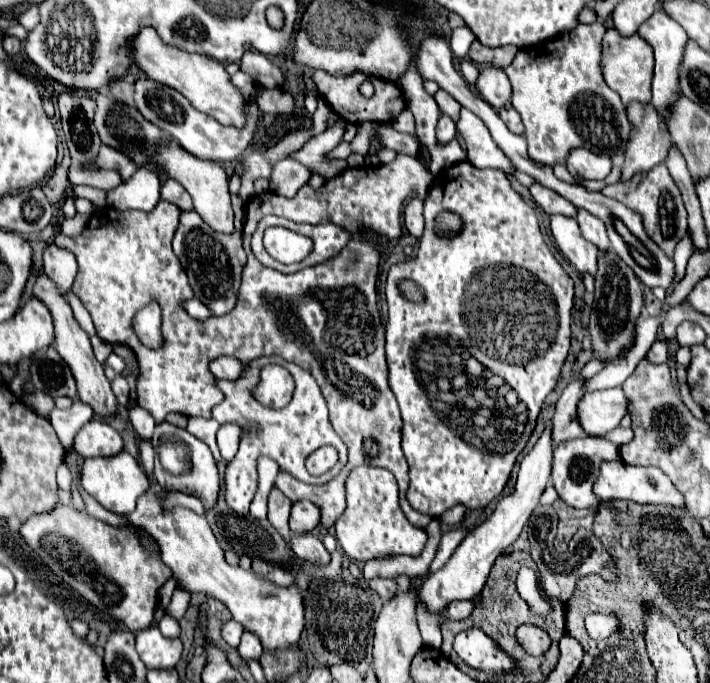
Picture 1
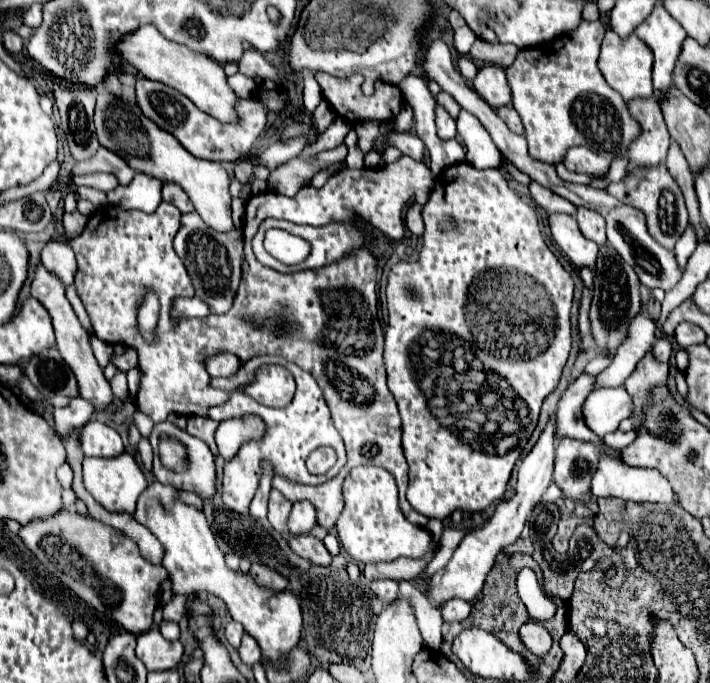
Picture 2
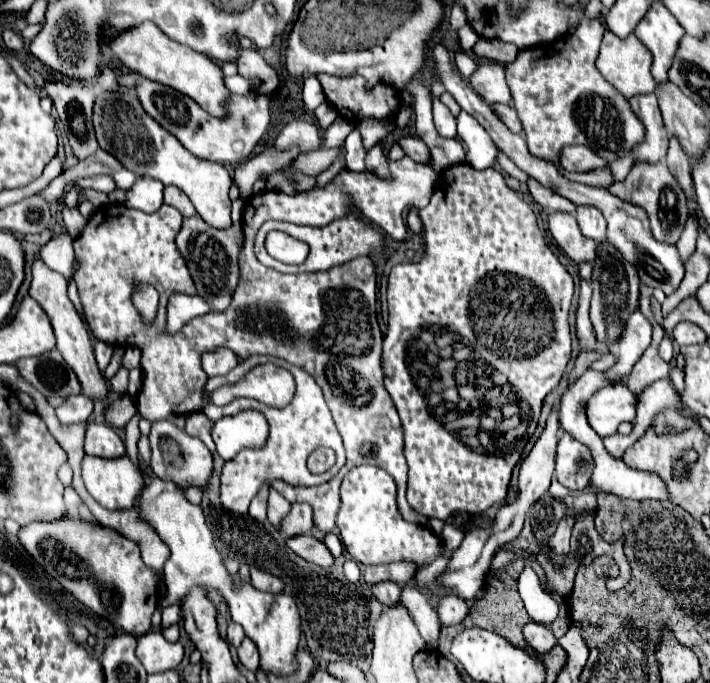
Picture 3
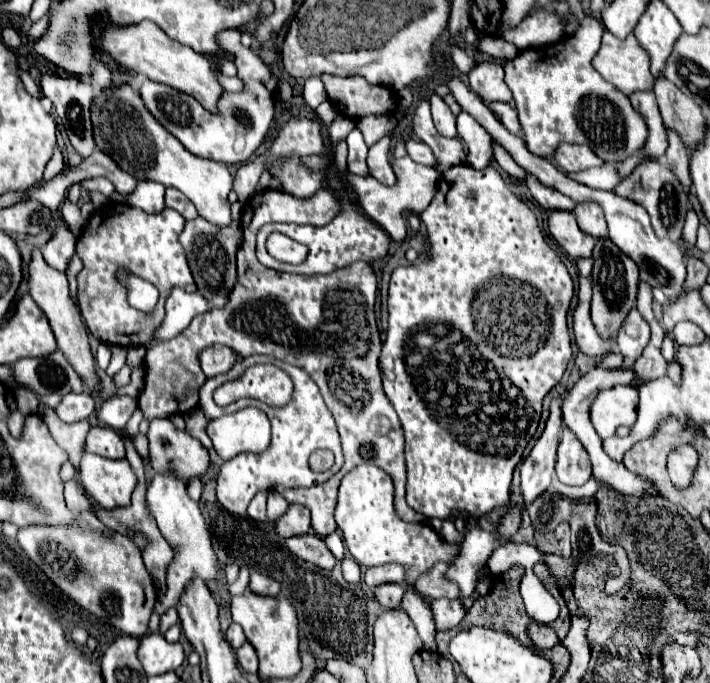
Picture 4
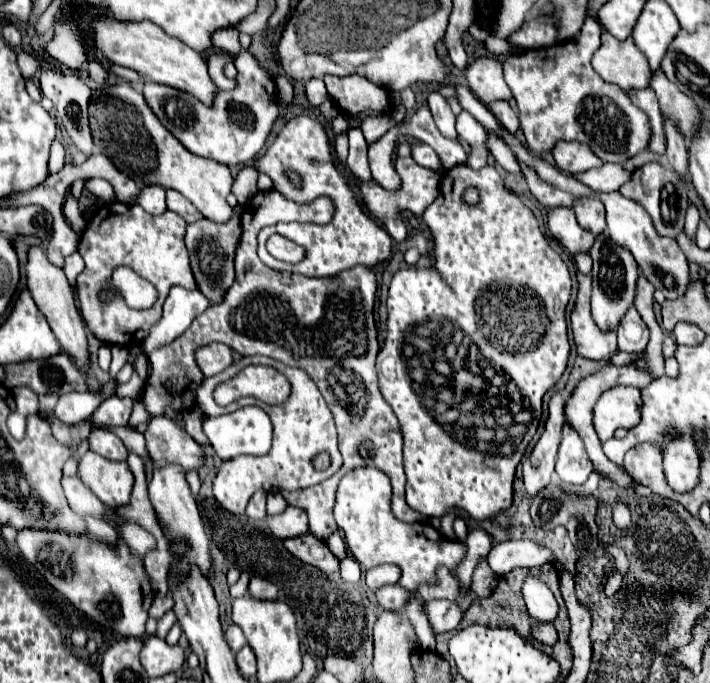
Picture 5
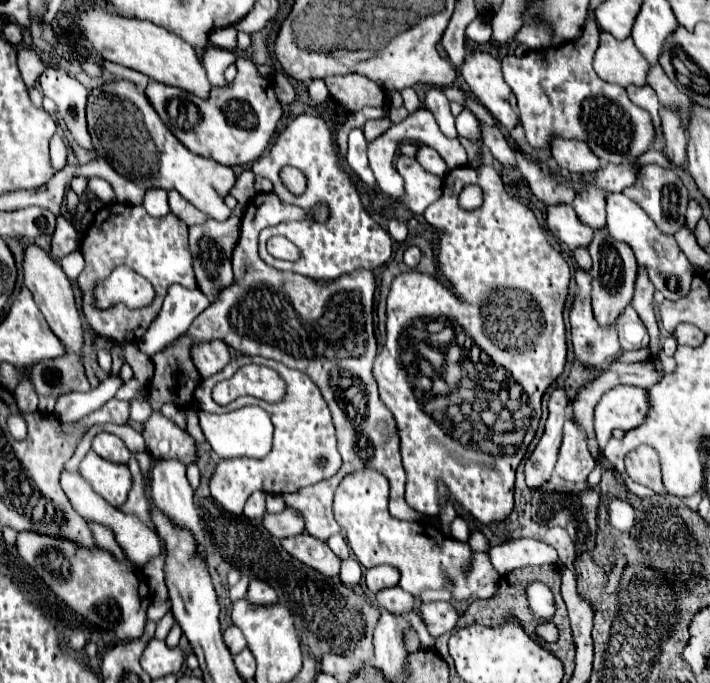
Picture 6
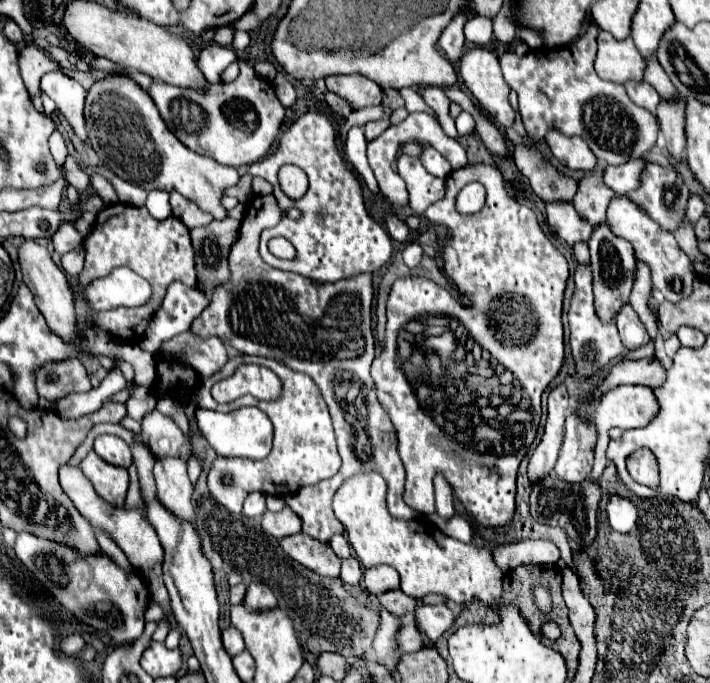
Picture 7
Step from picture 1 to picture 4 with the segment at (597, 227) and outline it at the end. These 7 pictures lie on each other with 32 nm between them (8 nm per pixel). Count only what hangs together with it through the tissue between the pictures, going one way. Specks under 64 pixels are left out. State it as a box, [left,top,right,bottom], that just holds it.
[574,204,607,238]

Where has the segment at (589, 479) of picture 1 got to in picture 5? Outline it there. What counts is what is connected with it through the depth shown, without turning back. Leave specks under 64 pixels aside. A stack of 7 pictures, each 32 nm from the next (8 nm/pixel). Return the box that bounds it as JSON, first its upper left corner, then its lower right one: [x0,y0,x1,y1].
[556,424,592,484]

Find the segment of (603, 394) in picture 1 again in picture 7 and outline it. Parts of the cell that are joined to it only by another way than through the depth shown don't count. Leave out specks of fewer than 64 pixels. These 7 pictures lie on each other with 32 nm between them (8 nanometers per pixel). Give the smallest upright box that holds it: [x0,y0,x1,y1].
[590,386,658,482]

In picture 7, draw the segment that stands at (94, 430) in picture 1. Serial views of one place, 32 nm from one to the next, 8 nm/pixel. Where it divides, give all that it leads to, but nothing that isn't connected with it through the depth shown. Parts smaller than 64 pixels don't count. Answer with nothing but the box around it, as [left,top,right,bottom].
[94,434,132,468]

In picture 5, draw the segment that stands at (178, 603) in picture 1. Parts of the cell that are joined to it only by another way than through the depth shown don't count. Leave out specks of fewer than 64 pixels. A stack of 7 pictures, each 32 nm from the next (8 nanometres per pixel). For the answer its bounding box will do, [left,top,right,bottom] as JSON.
[158,610,176,638]

